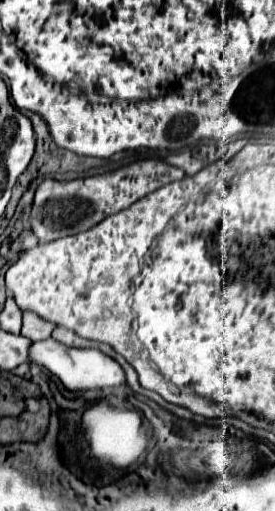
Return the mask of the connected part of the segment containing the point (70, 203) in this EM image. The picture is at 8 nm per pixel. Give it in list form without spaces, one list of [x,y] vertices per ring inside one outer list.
[[[145,159],[133,165],[127,165],[123,169],[117,169],[113,173],[95,175],[89,179],[75,179],[75,181],[47,179],[39,185],[35,193],[35,201],[31,209],[31,229],[41,243],[49,243],[53,239],[89,231],[91,227],[99,225],[105,217],[131,207],[133,203],[147,197],[155,189],[161,189],[163,185],[171,181],[179,181],[183,177],[185,177],[183,169],[177,169],[163,161]]]

